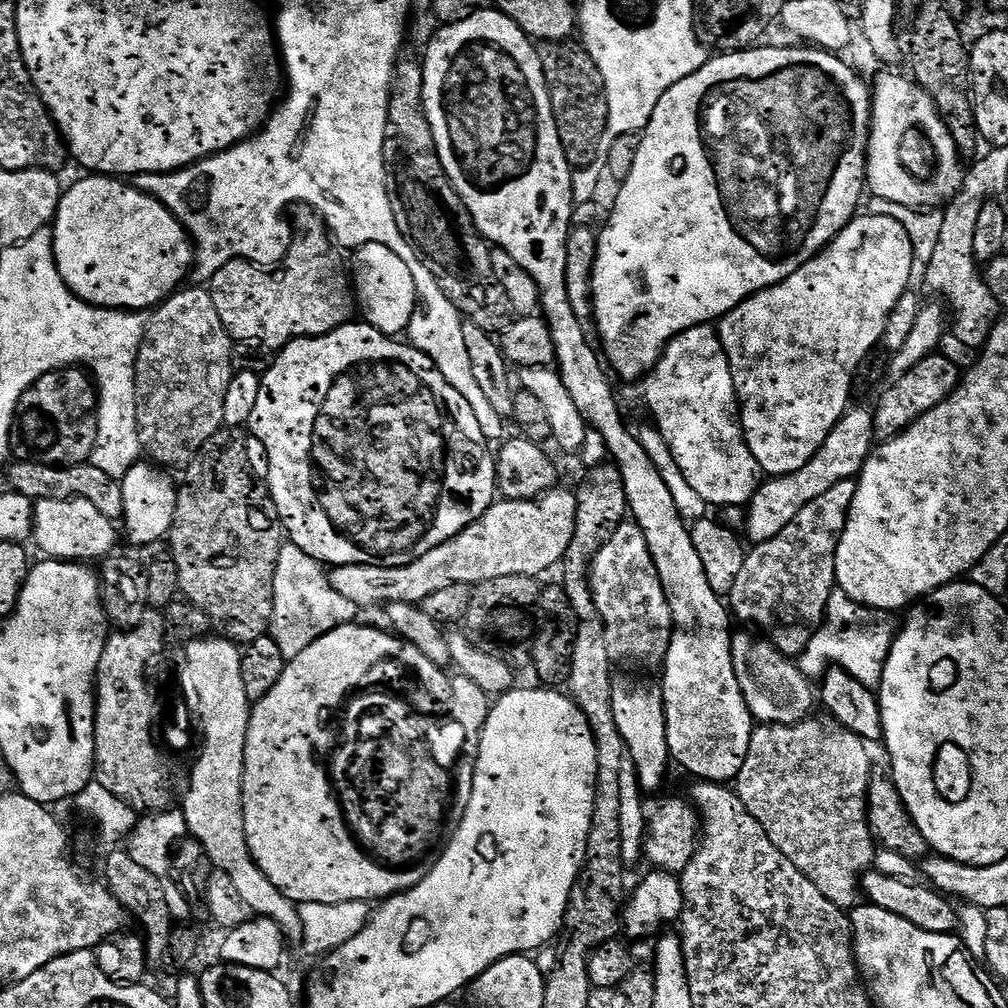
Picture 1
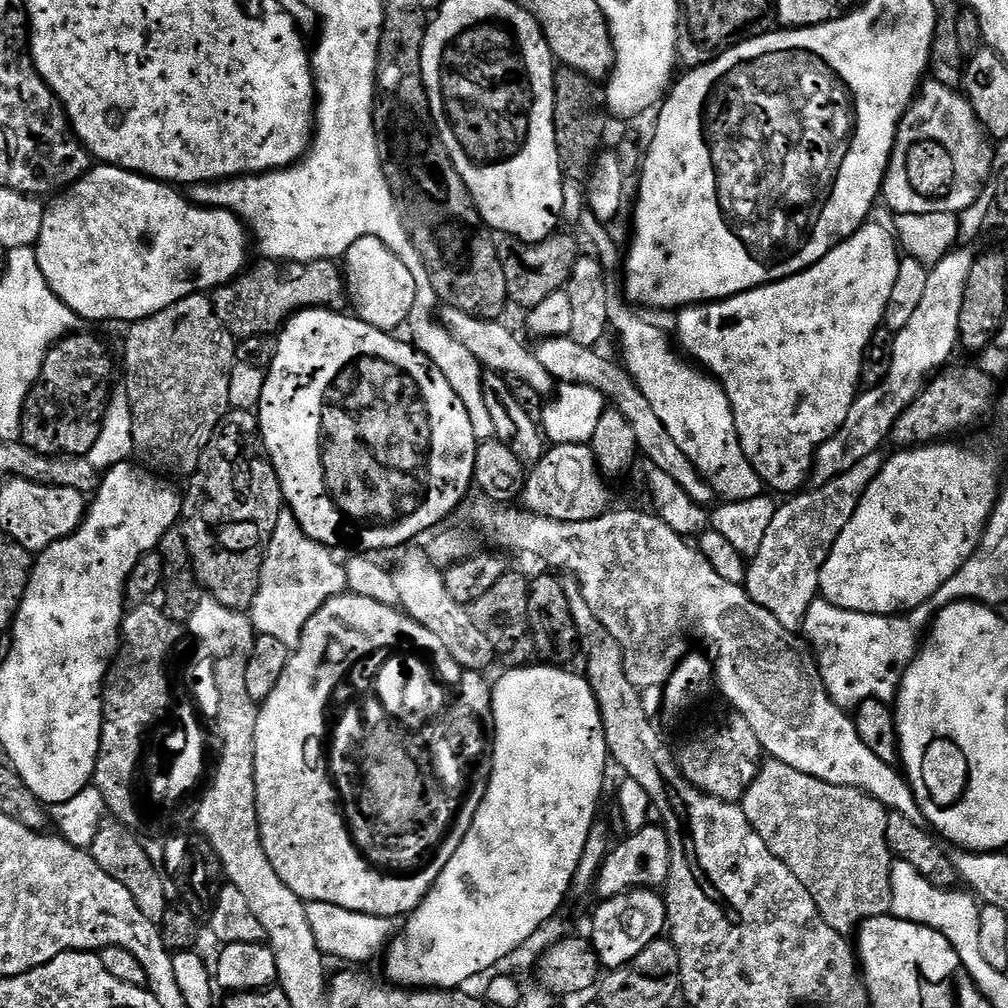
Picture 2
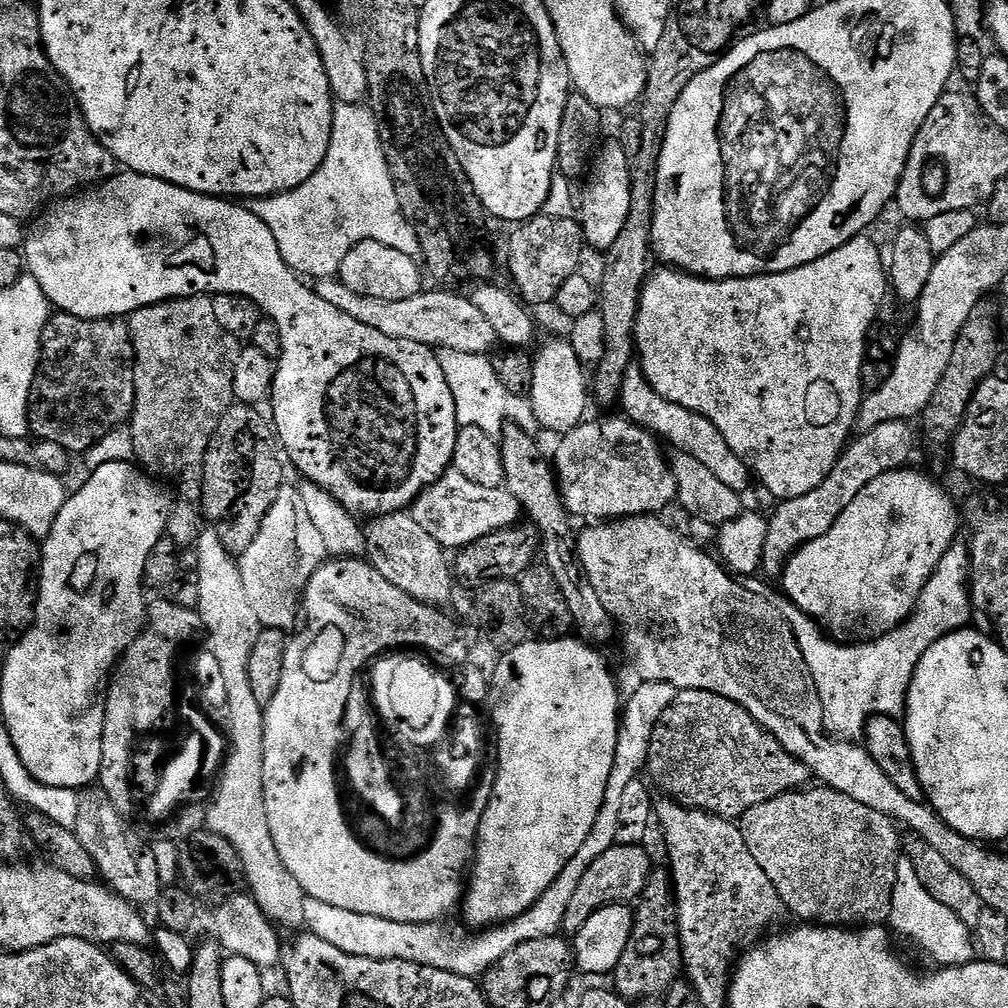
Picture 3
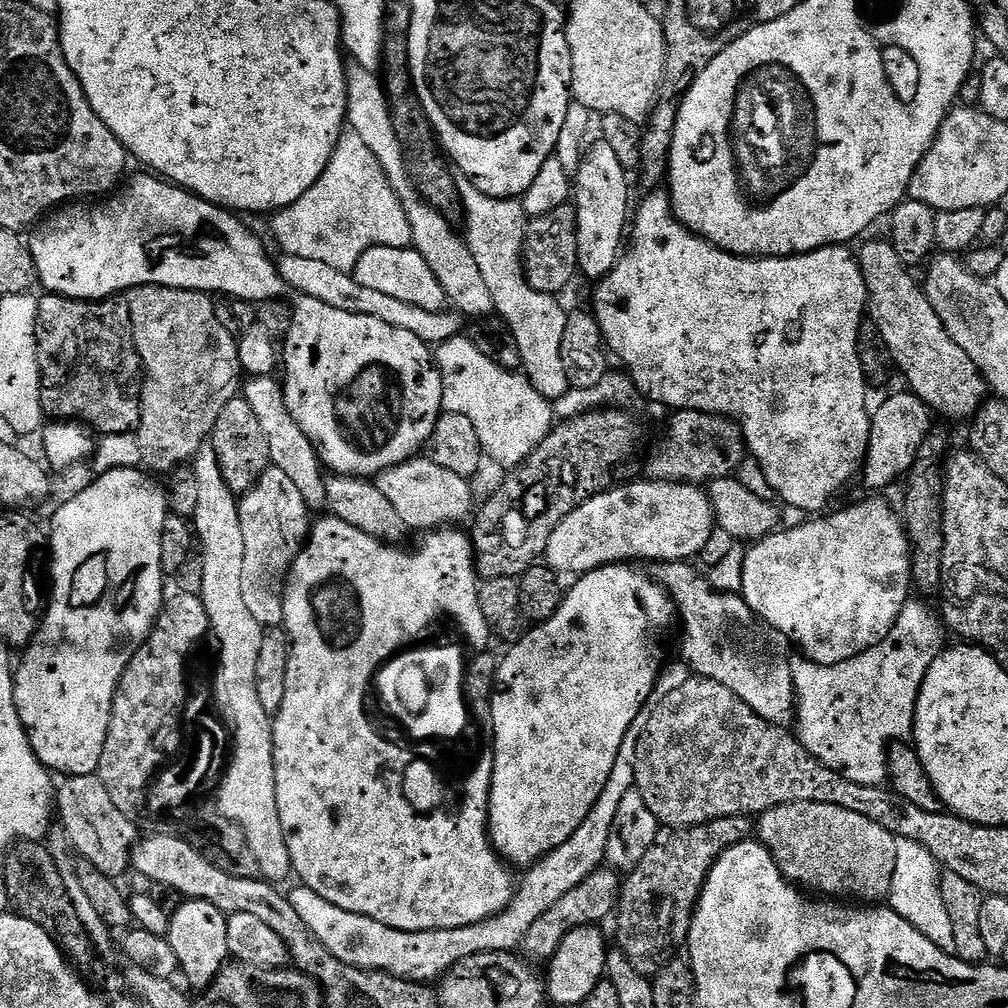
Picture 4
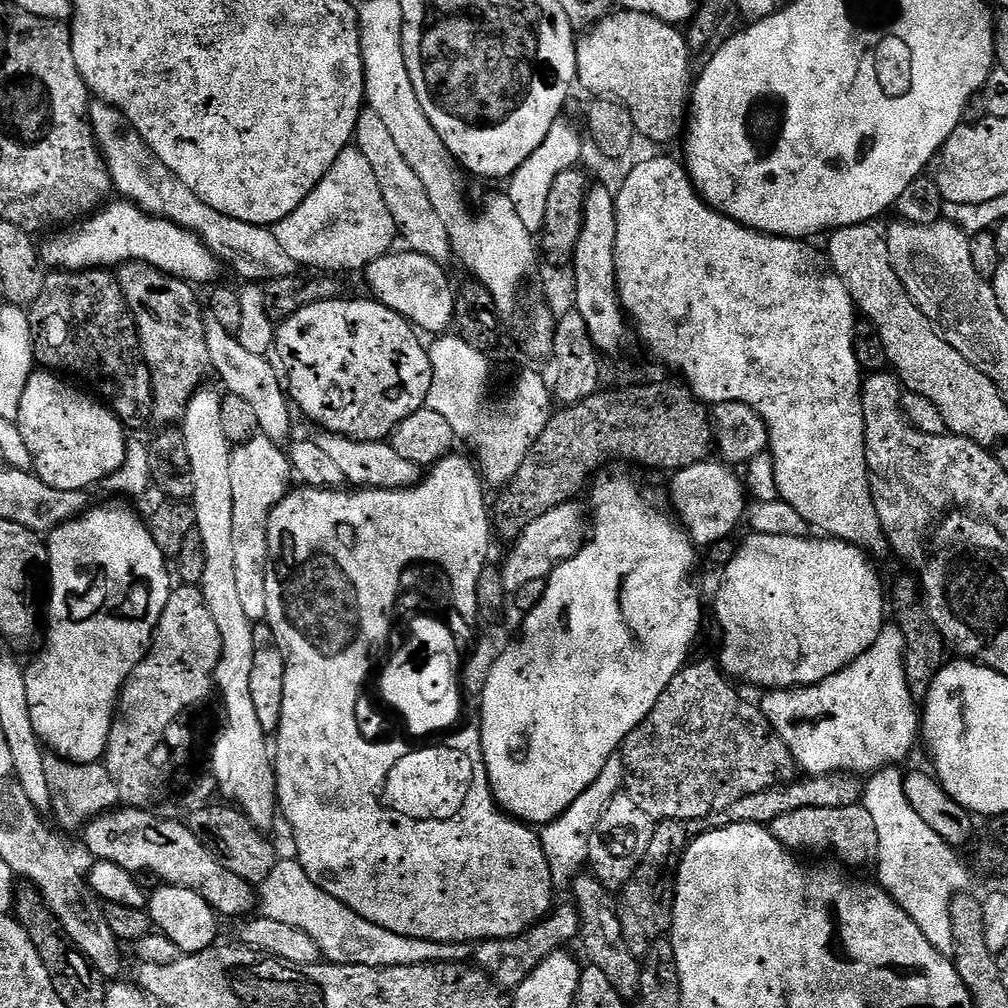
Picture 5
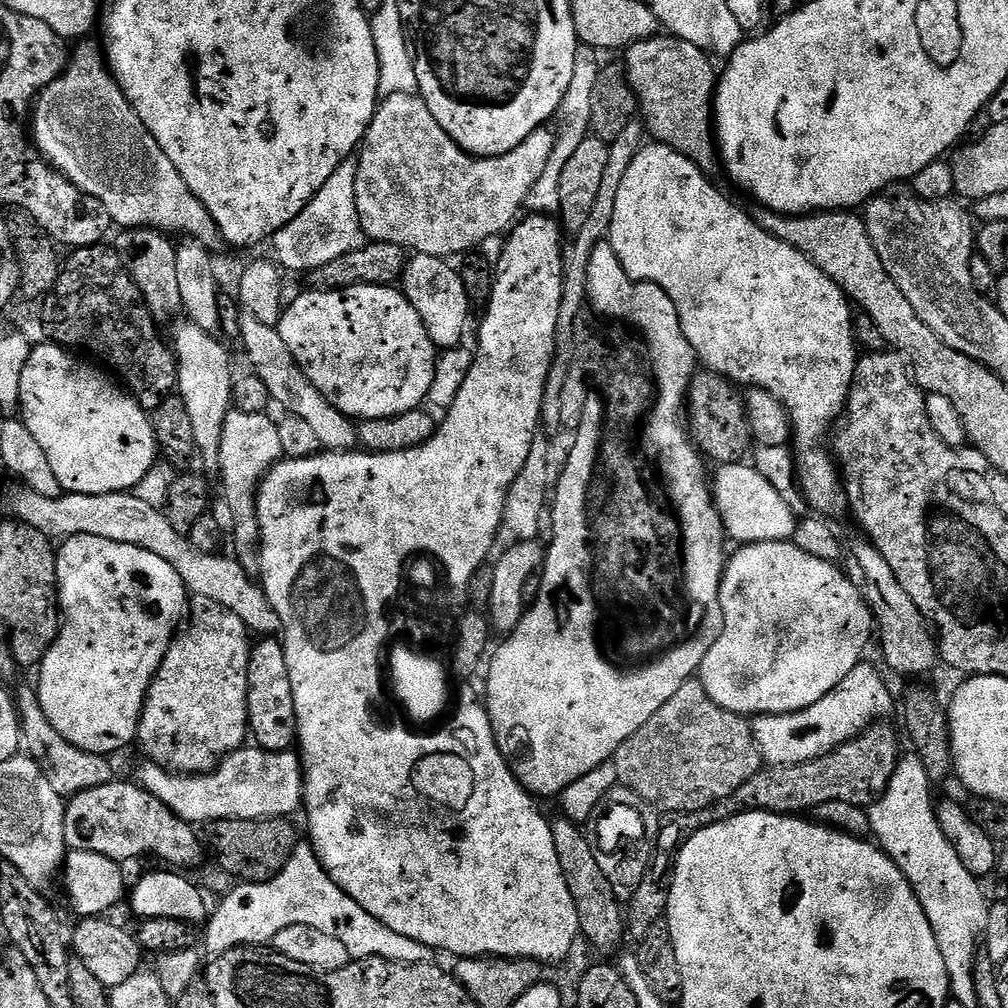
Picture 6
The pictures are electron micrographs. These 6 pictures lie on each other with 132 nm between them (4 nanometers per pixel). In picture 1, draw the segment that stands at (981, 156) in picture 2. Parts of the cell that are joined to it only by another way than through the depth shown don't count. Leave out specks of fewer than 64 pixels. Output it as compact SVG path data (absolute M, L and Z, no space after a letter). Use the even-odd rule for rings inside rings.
M880 70L884 72L880 72L876 76L876 81L871 81L870 91L872 93L872 126L868 133L868 174L866 177L866 188L869 193L875 199L885 200L886 202L898 202L898 206L910 206L911 208L919 208L921 210L936 210L941 206L944 206L951 202L959 191L962 190L964 175L966 173L965 165L960 165L960 160L962 160L962 153L958 150L958 146L954 142L954 138L950 134L950 130L946 126L946 122L942 117L940 117L940 111L938 110L938 106L934 102L934 98L930 94L926 94L926 90L921 88L919 84L913 82L907 75L899 76L896 73L896 70ZM911 128L921 128L924 131L925 136L928 137L929 144L932 145L932 150L935 156L935 164L936 164L936 176L932 176L929 180L920 180L924 178L917 178L913 173L908 171L906 166L902 166L902 154L900 151L902 150L902 134L906 134L906 130L910 130Z

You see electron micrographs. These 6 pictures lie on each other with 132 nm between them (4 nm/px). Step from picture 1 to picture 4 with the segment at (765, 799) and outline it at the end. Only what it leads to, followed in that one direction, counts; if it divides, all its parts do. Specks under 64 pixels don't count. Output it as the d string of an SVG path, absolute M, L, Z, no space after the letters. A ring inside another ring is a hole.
M794 802L759 813L754 832L760 843L770 850L782 874L797 888L828 898L839 898L844 902L859 902L864 906L876 906L887 901L890 886L894 882L894 870L900 859L897 837L890 830L878 826L878 822L862 814L854 814L854 810L846 810L842 806L830 806L822 802Z

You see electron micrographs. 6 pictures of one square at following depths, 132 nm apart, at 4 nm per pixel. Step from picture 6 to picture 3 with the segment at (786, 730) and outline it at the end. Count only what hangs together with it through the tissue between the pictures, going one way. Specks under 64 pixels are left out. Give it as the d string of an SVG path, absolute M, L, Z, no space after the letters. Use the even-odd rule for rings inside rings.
M967 543L953 544L942 556L942 562L938 562L934 574L930 574L930 582L926 582L916 608L907 620L885 636L867 642L839 644L836 641L839 639L822 634L820 625L797 604L788 602L786 606L783 605L784 621L792 627L792 633L802 650L802 658L814 678L824 711L824 726L833 737L859 741L864 735L866 722L872 716L899 717L905 711L908 687L918 662L922 662L922 654L926 654L926 650L930 650L930 646L934 646L934 642L946 634L959 632L973 623L971 571L972 556Z

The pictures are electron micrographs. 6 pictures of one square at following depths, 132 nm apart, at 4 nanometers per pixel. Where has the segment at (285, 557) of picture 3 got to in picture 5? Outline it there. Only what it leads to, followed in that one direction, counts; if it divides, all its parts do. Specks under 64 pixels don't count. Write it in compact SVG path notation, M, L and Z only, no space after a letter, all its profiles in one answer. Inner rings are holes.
M257 434L253 440L245 440L243 442L237 443L232 449L232 461L230 462L230 483L234 489L234 514L232 515L232 525L234 526L234 579L238 581L238 595L242 601L242 607L246 609L246 614L254 622L264 622L268 619L268 611L266 610L266 586L270 579L270 549L268 546L268 519L270 514L274 510L274 506L278 506L278 502L282 502L282 498L287 496L290 491L290 485L293 483L291 480L294 480L294 473L292 470L292 461L290 459L289 453L284 452L279 443L275 440L271 440L269 436L263 434Z

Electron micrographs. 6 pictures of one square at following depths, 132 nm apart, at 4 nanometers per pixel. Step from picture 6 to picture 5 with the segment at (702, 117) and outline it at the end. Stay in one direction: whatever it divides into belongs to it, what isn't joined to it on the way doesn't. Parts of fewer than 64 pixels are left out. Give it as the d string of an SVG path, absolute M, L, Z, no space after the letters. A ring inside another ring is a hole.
M616 10L579 37L576 45L576 79L581 89L584 87L586 91L593 92L593 97L611 98L625 104L632 111L634 126L643 139L645 136L656 144L668 144L671 140L679 141L686 128L690 97L694 91L691 54L685 33L677 25L662 22L654 18L651 12Z

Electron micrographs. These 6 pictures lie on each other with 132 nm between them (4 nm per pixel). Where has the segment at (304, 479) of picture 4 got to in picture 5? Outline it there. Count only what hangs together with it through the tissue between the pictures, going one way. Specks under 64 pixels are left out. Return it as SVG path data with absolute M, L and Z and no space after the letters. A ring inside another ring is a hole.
M209 319L206 327L206 344L210 346L210 358L215 375L220 375L221 382L228 387L227 391L231 395L241 396L246 398L246 402L250 402L263 435L269 436L271 440L284 442L292 432L292 412L288 409L290 396L282 383L282 376L280 380L275 366L271 364L271 359L268 356L250 354L250 350L246 350L246 346L242 346L239 339L216 319Z

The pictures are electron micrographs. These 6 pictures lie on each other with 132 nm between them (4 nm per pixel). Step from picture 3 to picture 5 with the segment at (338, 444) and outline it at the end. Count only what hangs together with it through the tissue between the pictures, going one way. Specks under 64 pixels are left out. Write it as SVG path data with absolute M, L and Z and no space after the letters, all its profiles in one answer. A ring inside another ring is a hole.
M109 203L95 214L89 215L73 236L67 236L64 233L67 231L64 230L52 234L57 236L50 237L44 246L42 244L43 263L56 270L82 272L89 268L108 270L113 266L140 260L196 286L216 282L211 280L219 278L221 261L206 247L200 237L174 222L164 220L161 216L151 216L149 212L142 211L137 204L119 203ZM348 299L306 306L279 325L278 348L288 355L289 380L287 376L286 384L295 405L297 402L312 419L317 420L325 433L352 440L387 441L402 421L428 403L432 385L428 348L419 340L417 329L379 300Z

